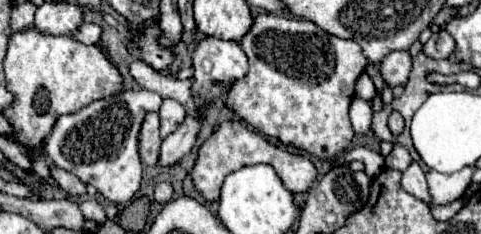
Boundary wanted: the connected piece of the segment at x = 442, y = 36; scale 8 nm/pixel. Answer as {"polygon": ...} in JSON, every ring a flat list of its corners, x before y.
{"polygon":[[441,28,437,34,433,34,427,44,423,46,423,52,429,56,429,58,435,58,435,60,441,60,441,58,449,58,449,54,453,54,455,50,455,42,451,38,451,34]]}

